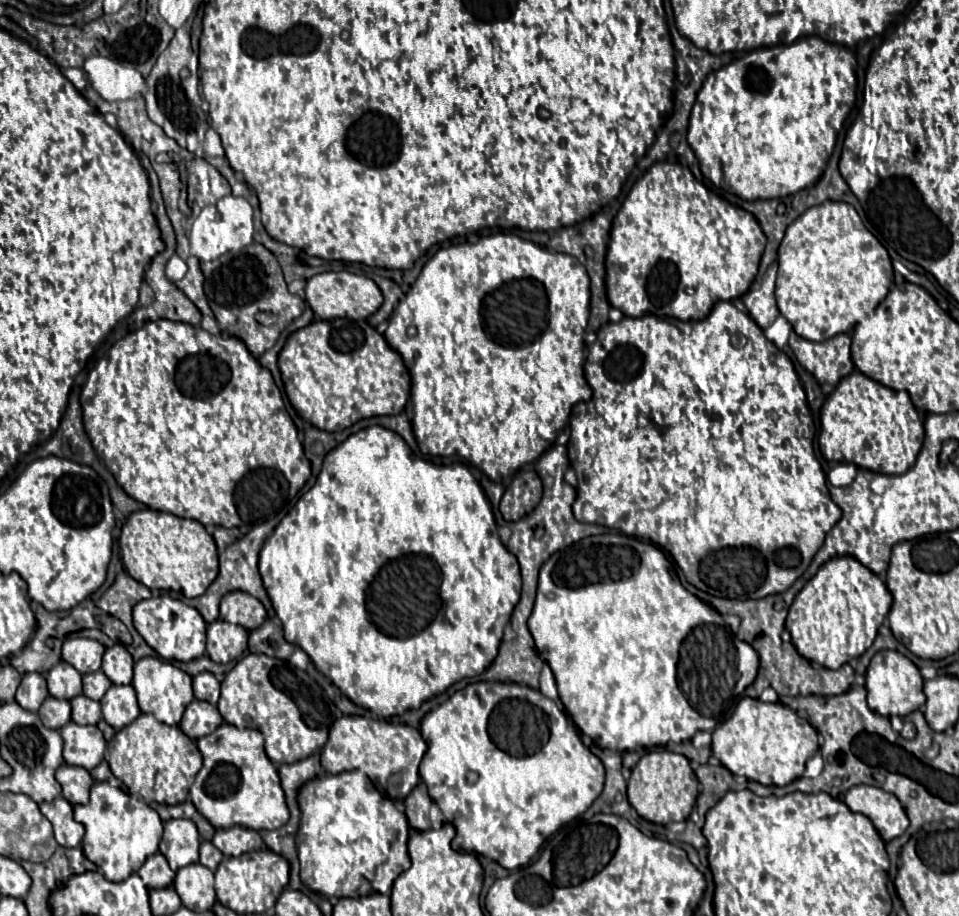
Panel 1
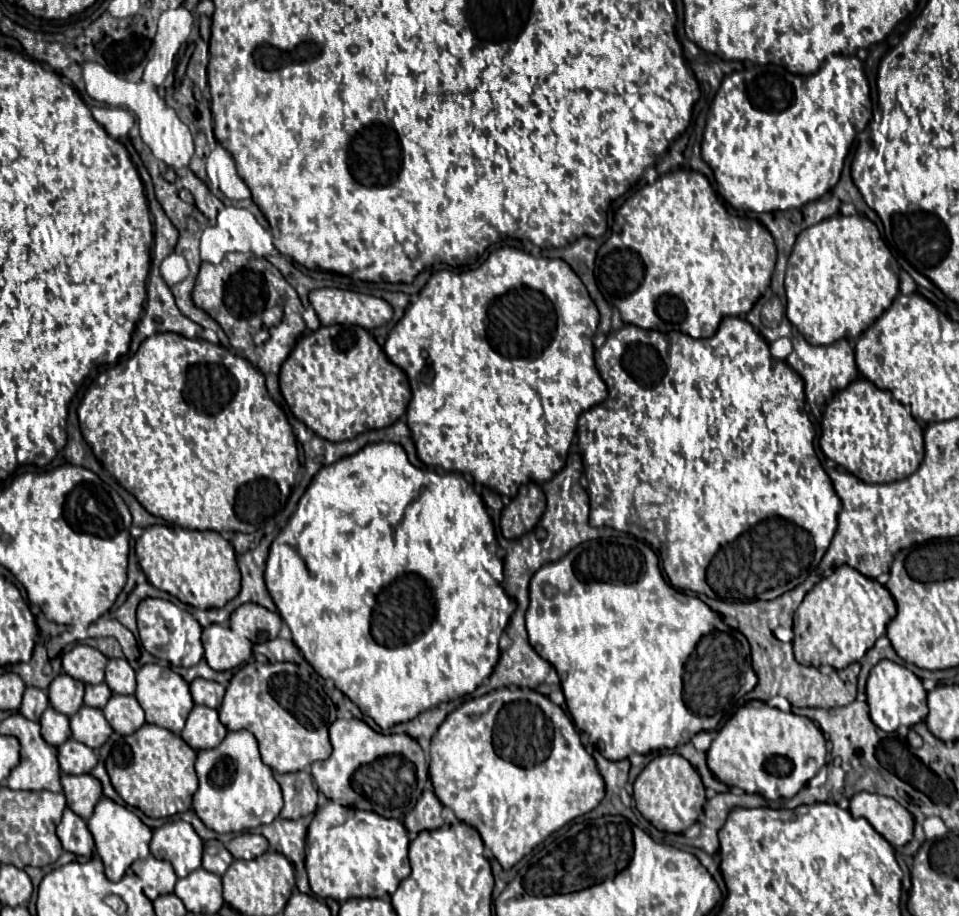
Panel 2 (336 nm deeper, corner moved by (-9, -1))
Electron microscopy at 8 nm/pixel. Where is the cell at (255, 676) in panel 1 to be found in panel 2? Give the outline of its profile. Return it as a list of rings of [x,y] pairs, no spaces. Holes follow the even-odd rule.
[[[253,661],[231,677],[219,707],[219,719],[229,731],[251,731],[259,741],[261,759],[273,771],[293,773],[331,755],[329,725],[337,719],[337,709],[311,675],[301,675],[299,665]],[[245,677],[251,677],[251,681],[245,683]]]

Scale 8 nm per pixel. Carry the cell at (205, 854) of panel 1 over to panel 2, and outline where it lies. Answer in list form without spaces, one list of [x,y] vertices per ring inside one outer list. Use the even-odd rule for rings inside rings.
[[[209,841],[205,843],[205,851],[203,851],[203,869],[215,873],[215,875],[223,875],[229,867],[229,863],[233,861],[231,853],[225,849],[225,845],[221,841]]]

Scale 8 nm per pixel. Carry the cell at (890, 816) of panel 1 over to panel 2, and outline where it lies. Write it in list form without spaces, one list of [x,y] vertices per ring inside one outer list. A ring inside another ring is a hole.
[[[861,791],[851,797],[849,811],[853,817],[865,817],[893,847],[903,847],[913,839],[911,813],[891,797]]]

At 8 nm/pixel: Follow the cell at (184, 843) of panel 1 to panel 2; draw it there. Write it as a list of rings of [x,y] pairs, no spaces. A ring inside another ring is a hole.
[[[169,821],[153,831],[151,855],[157,859],[169,857],[177,877],[185,877],[201,867],[203,841],[185,821]]]

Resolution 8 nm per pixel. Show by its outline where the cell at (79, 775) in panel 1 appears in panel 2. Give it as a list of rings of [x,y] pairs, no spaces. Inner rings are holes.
[[[63,773],[61,785],[63,785],[63,793],[67,797],[67,807],[71,811],[75,811],[77,815],[81,815],[83,819],[89,819],[95,809],[95,803],[103,795],[99,779],[95,779],[89,773],[85,773],[85,775]]]

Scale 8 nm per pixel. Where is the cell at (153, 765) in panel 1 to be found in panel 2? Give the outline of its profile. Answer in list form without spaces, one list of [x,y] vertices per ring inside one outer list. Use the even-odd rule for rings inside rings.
[[[145,723],[133,735],[121,737],[113,745],[105,765],[111,785],[127,805],[141,809],[149,817],[169,817],[191,809],[191,799],[199,781],[193,767],[195,757],[197,753],[179,735]]]

